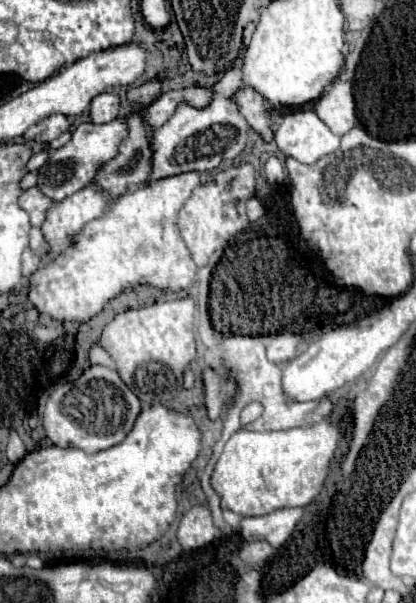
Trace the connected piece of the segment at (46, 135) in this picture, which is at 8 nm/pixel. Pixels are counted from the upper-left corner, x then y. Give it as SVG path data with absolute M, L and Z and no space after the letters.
M50 115L50 117L46 117L42 123L32 125L32 127L24 133L24 141L36 141L36 143L46 141L46 143L50 143L50 141L54 141L60 133L64 133L64 131L68 131L68 129L70 129L70 121L68 121L66 115Z

